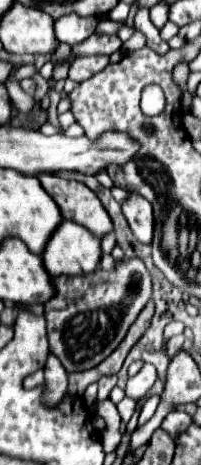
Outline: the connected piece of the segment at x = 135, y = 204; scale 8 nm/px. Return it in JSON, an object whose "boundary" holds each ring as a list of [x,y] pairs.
{"boundary":[[[131,193],[131,197],[123,203],[123,215],[137,237],[139,243],[149,245],[153,237],[153,209],[147,199],[143,199],[137,193]]]}

